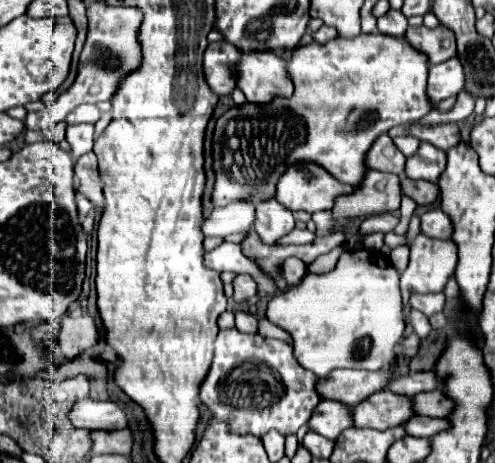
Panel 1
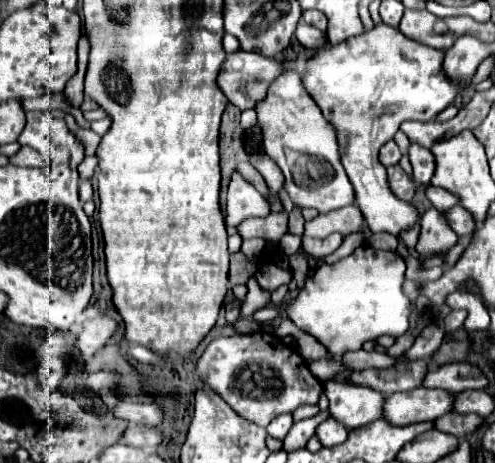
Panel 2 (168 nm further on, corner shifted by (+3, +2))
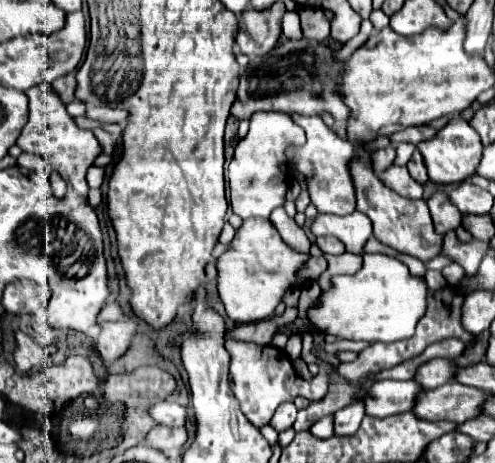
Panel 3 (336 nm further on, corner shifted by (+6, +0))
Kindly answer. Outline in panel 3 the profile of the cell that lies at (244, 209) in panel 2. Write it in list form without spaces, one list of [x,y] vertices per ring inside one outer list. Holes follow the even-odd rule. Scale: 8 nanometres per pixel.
[[[256,112],[250,118],[248,134],[238,142],[234,158],[228,166],[230,182],[230,206],[240,218],[268,218],[278,206],[284,206],[288,192],[288,162],[284,150],[288,146],[300,146],[306,142],[304,130],[282,112]]]

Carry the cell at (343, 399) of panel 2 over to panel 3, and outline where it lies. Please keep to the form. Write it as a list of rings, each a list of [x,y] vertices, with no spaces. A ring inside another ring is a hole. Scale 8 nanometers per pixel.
[[[378,380],[370,388],[370,398],[364,398],[366,414],[386,418],[390,414],[402,414],[406,410],[412,410],[420,392],[422,388],[416,380]]]

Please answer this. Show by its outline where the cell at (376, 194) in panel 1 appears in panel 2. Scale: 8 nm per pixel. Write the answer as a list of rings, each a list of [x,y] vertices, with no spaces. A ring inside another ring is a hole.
[[[389,166],[387,168],[387,182],[391,192],[399,198],[399,200],[411,200],[413,192],[415,192],[415,184],[409,180],[409,176],[401,170],[401,166]]]

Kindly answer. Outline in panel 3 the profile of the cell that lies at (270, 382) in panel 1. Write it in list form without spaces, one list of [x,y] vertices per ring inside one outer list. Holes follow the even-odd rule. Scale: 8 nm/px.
[[[226,340],[226,350],[232,356],[230,362],[232,392],[240,400],[242,412],[256,428],[268,424],[282,402],[294,400],[296,396],[304,396],[314,402],[314,400],[322,400],[324,394],[328,392],[328,376],[324,372],[320,372],[312,380],[300,378],[294,372],[294,366],[284,350],[272,346],[260,346],[254,342],[242,342],[242,340]]]

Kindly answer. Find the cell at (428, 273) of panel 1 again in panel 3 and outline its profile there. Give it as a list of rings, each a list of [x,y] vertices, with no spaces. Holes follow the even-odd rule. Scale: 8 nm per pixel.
[[[436,192],[434,196],[430,196],[426,200],[432,220],[434,220],[434,228],[438,230],[438,234],[446,234],[452,228],[458,228],[462,222],[462,214],[460,210],[450,202],[446,192]]]

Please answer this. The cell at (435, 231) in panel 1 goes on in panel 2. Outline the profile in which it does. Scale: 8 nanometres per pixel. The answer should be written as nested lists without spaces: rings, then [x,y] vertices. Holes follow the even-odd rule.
[[[453,206],[449,212],[443,212],[451,230],[461,238],[461,236],[469,236],[473,234],[475,230],[475,224],[473,224],[473,218],[469,216],[469,212],[465,212],[461,206]],[[469,222],[471,222],[471,228],[469,228]]]

